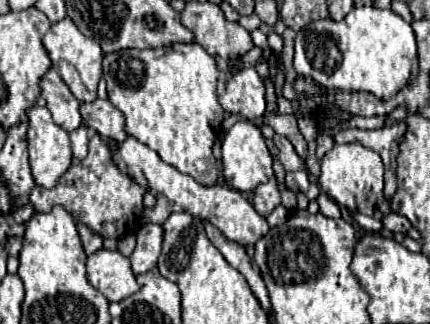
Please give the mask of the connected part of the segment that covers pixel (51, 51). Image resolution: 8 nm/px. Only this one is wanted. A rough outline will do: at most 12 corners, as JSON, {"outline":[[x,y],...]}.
{"outline":[[69,18],[43,36],[81,104],[97,100],[103,52]]}

